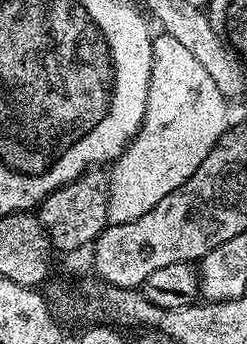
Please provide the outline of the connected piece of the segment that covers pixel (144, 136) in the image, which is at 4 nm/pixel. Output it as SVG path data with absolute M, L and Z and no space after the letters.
M157 33L152 40L152 71L144 123L119 158L110 166L108 221L138 220L162 196L186 184L208 153L229 129L229 99L218 92L210 72L174 36Z

